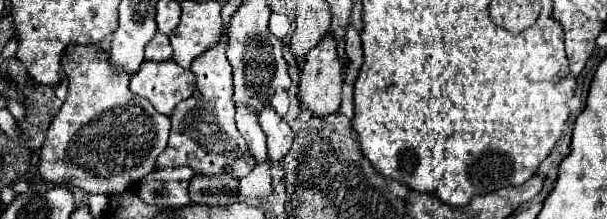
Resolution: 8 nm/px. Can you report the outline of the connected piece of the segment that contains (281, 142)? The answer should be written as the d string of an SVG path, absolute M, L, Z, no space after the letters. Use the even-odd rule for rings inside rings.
M265 106L259 112L259 124L267 136L267 154L271 162L281 162L293 142L293 130L289 124L271 108Z

